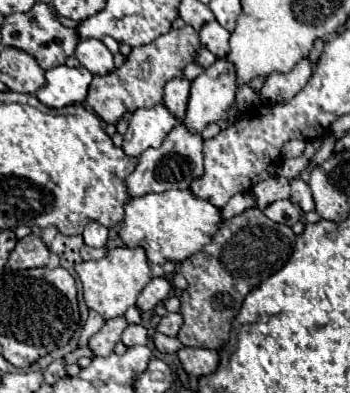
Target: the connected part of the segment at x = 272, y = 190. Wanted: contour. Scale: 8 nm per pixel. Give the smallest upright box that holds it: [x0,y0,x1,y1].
[253,175,291,209]

